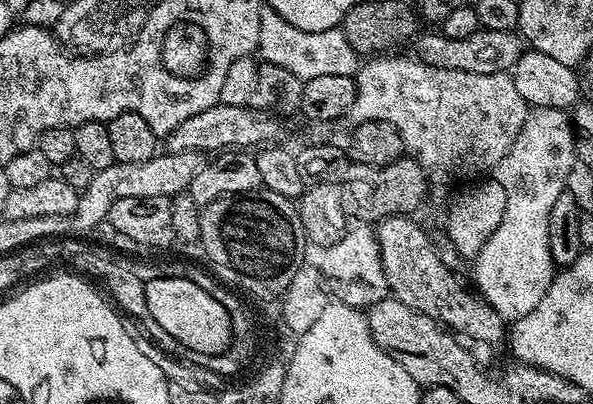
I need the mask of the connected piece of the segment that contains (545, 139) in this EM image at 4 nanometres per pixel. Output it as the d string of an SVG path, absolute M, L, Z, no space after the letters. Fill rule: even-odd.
M534 108L516 134L516 142L504 154L496 179L507 191L503 220L472 260L477 291L507 322L515 322L540 305L556 275L552 250L548 250L548 214L560 194L567 191L566 179L576 168L571 117L560 109Z

